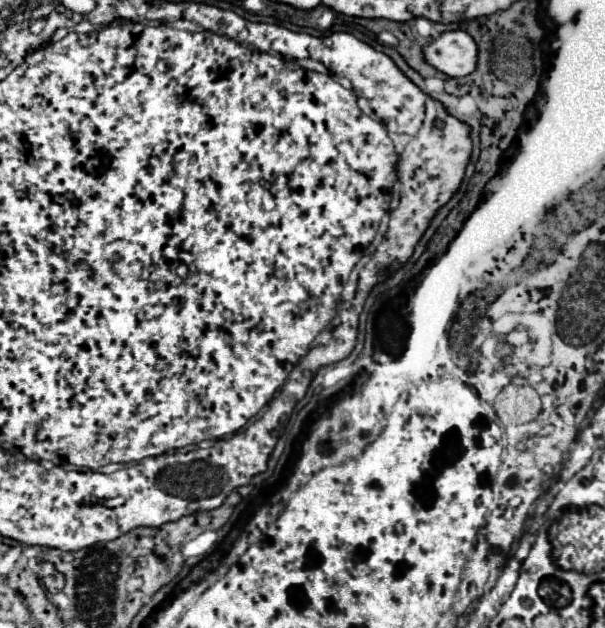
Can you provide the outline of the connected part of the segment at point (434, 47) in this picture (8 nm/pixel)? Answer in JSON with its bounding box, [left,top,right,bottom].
[424,31,476,77]

